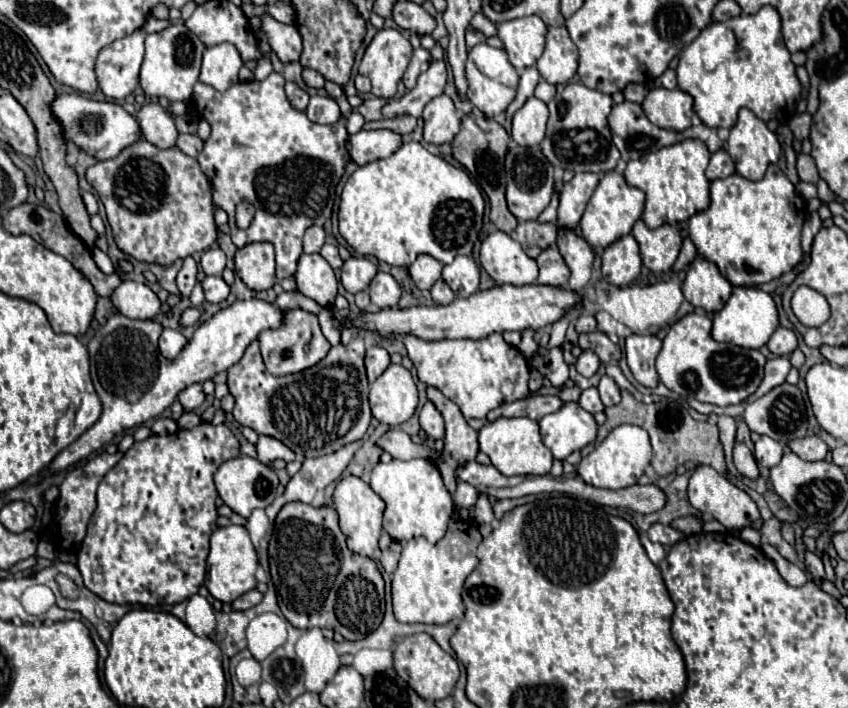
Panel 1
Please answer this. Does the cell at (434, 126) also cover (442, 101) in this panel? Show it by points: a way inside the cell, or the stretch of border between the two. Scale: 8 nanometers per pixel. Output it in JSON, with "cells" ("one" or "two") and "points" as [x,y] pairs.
{"cells":"one","points":[[440,114]]}

